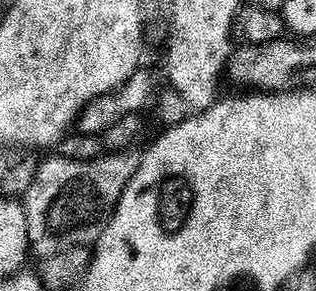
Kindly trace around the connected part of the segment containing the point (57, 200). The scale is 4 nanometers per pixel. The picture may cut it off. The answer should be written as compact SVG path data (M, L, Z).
M135 151L117 152L85 161L56 156L39 165L33 185L22 200L28 223L28 246L37 261L49 260L75 248L91 249L99 242L124 188L138 174L141 157L136 155Z

